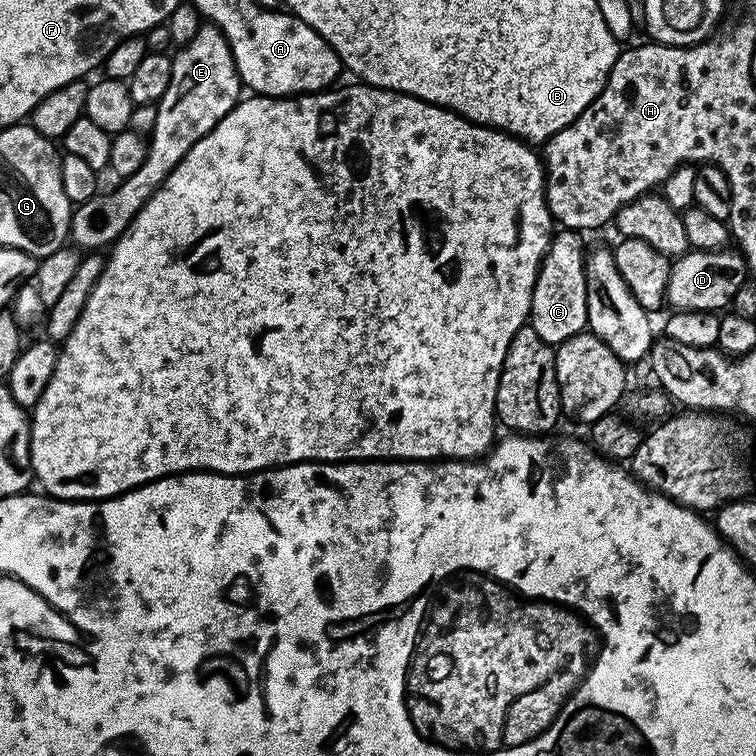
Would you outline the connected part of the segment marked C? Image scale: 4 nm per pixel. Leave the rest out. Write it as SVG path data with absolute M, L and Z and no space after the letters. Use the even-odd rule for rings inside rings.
M565 228L553 235L552 245L540 264L532 291L529 325L543 341L553 346L587 327L588 276L585 274L586 247L581 236L579 231Z

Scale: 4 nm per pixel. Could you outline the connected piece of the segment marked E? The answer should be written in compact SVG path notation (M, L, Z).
M201 23L198 34L194 34L194 38L183 44L177 52L180 53L172 56L170 86L166 86L166 94L162 94L160 103L154 108L156 121L152 124L152 140L150 136L147 141L148 153L142 166L138 166L138 170L134 170L134 174L123 177L117 188L112 188L109 192L97 191L94 198L75 205L72 213L70 240L77 249L104 247L107 249L115 244L116 239L130 226L130 222L136 217L138 210L142 210L142 206L146 206L146 202L154 194L154 190L158 190L158 186L162 186L162 182L166 182L170 170L174 170L174 166L178 166L178 162L182 162L182 158L186 158L186 154L192 149L194 142L198 142L203 136L210 134L210 130L214 130L214 126L218 126L218 122L222 122L225 114L235 104L240 103L242 99L240 75L236 69L228 39L215 24Z

